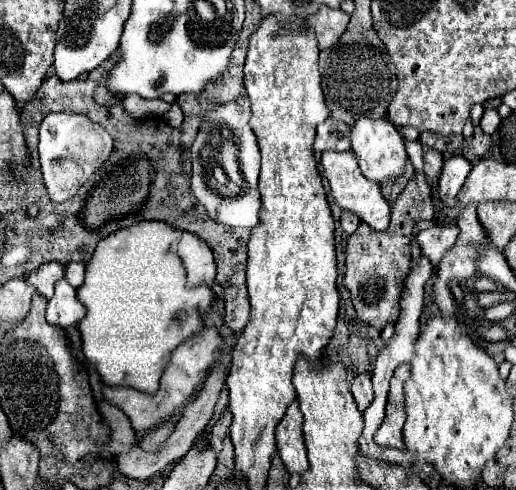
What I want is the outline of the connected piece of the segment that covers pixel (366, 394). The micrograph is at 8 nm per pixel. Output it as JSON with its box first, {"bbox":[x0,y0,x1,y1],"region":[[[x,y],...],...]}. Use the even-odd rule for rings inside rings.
{"bbox":[352,374,374,412],"region":[[[360,374],[354,382],[352,382],[352,394],[356,400],[356,406],[360,412],[364,412],[368,408],[368,404],[372,402],[374,394],[372,394],[372,380],[366,374]]]}

